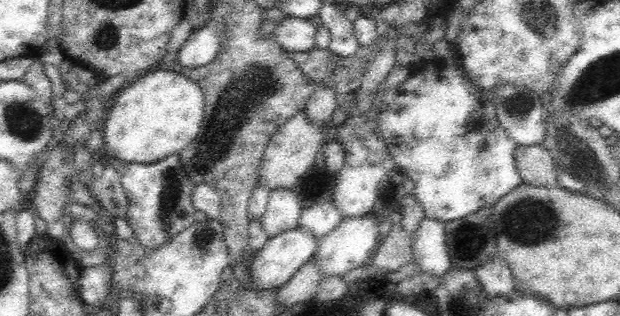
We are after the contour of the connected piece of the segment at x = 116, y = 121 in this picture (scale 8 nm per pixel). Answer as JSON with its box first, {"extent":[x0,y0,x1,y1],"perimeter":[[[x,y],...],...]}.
{"extent":[104,71,205,164],"perimeter":[[[174,71],[140,75],[116,91],[104,119],[105,160],[150,164],[176,156],[197,139],[205,103],[200,86]]]}

